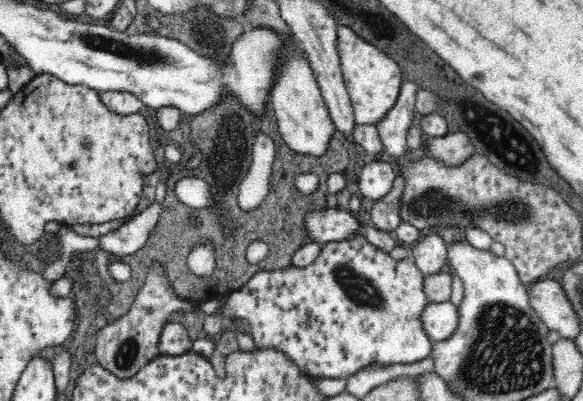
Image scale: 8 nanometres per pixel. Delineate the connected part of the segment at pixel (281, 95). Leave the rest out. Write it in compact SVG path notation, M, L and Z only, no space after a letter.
M294 58L287 64L283 78L274 90L271 104L276 112L280 135L292 152L312 158L324 158L328 154L332 138L338 137L337 129L328 111L323 92L315 79L313 68L304 62L304 59Z

